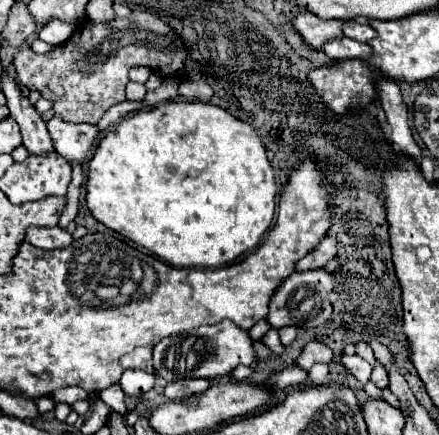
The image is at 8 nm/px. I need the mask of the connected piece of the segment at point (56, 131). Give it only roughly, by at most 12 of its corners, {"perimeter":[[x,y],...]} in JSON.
{"perimeter":[[96,124],[46,126],[54,150],[68,162],[86,162],[100,132]]}

